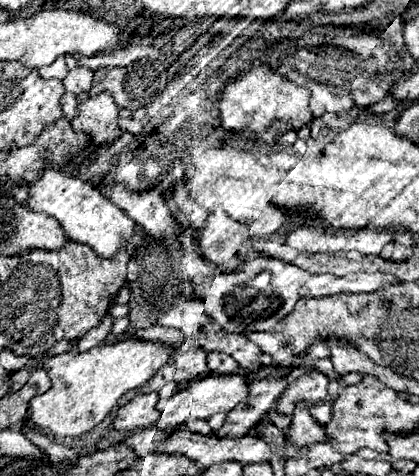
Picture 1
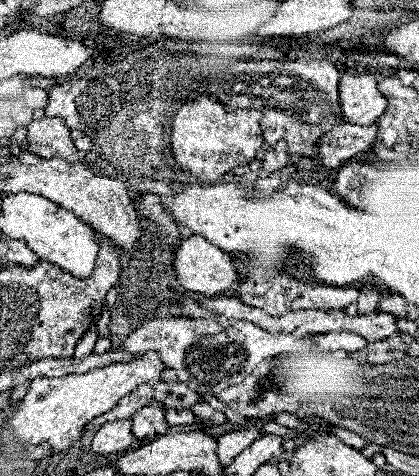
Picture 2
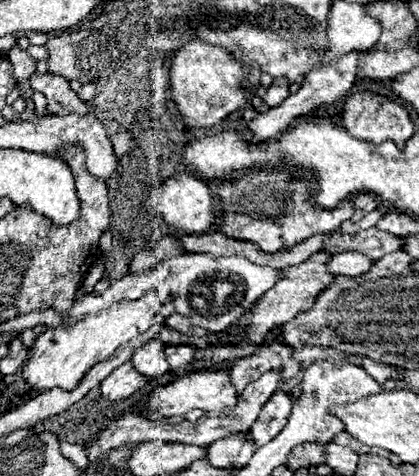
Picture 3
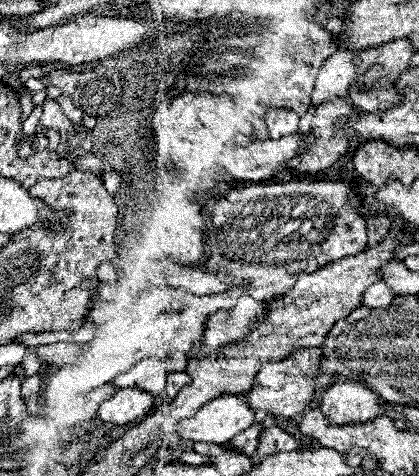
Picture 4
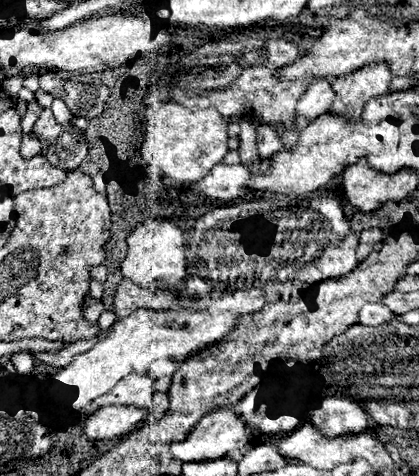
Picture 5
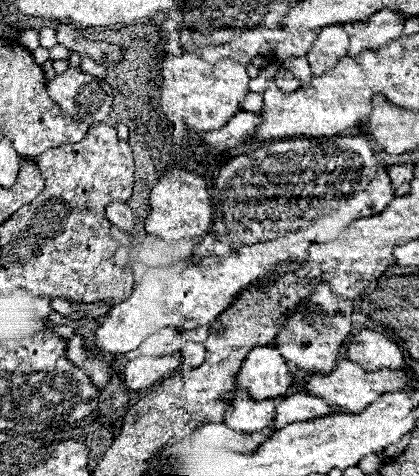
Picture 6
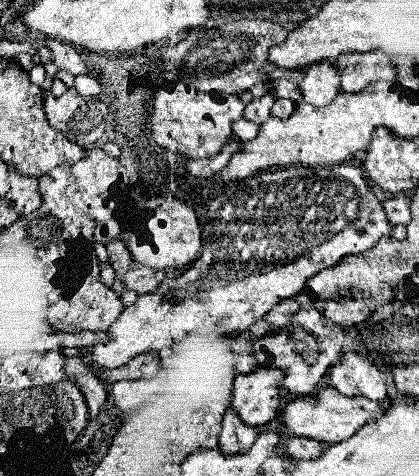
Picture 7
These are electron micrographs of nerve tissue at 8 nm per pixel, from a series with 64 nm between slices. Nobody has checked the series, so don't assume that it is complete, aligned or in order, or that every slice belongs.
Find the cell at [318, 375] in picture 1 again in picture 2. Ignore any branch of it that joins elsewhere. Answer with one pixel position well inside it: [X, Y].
[241, 471]

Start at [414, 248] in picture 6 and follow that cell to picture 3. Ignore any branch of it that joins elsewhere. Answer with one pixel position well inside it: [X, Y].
[349, 263]

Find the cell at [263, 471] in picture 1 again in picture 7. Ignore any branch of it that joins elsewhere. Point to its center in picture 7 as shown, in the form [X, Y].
[236, 436]

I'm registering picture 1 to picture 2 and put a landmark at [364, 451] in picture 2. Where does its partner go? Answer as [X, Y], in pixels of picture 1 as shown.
[404, 391]

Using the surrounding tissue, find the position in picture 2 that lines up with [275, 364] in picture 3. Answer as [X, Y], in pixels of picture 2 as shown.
[269, 434]

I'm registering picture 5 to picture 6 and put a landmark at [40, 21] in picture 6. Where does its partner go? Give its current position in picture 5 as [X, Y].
[22, 64]

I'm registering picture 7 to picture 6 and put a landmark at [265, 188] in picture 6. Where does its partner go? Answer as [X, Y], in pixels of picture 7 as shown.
[257, 217]

